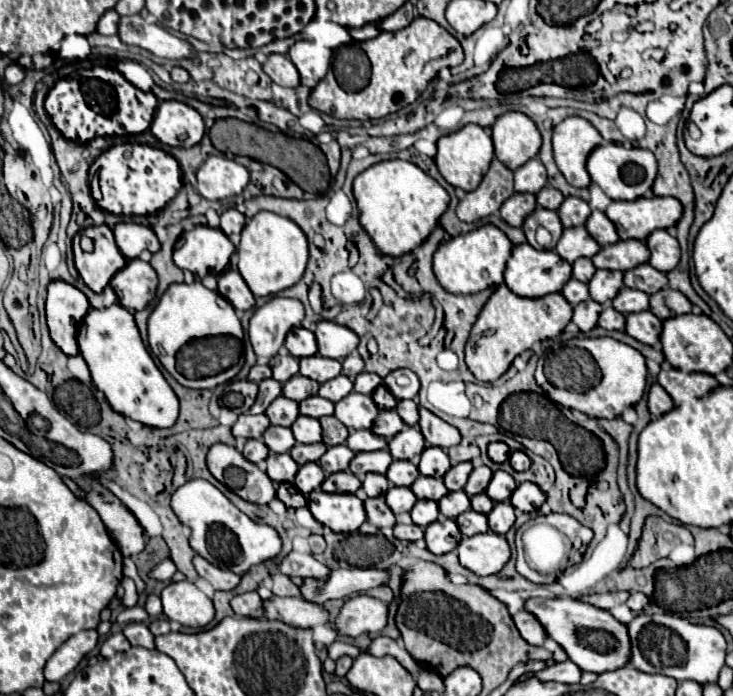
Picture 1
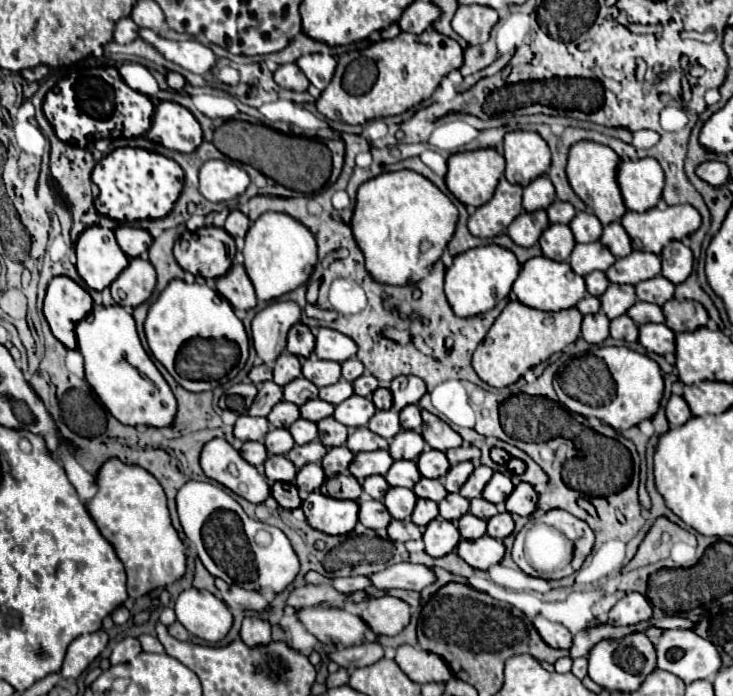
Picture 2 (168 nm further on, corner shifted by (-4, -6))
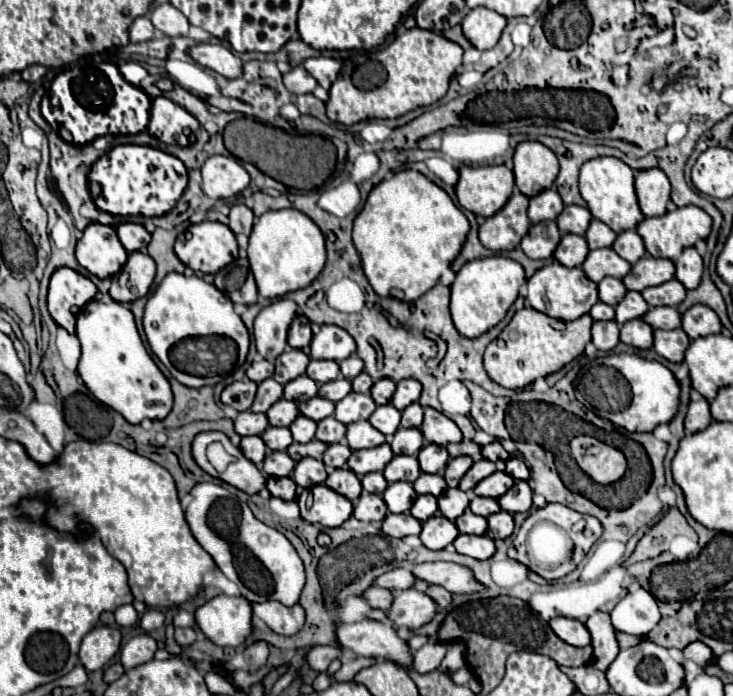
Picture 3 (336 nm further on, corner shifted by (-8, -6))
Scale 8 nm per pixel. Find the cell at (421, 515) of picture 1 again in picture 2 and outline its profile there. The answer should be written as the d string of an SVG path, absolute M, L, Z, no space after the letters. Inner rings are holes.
M419 499L415 509L413 509L413 523L419 527L429 525L435 517L439 515L437 511L437 503L431 503L429 499Z

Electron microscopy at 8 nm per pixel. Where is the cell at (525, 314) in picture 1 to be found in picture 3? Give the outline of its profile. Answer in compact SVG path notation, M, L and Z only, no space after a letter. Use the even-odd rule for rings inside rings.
M523 307L513 315L499 337L487 345L483 357L485 371L489 379L499 383L501 387L521 389L533 383L537 377L555 373L577 355L581 355L585 345L591 341L591 323L591 315L581 315L575 321L559 321L541 311L535 311L533 307Z

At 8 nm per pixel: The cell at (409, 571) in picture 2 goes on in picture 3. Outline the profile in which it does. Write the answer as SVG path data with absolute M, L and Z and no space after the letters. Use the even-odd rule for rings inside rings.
M449 561L419 563L413 567L411 573L415 575L415 579L423 579L429 585L441 585L451 593L473 593L483 589L483 585L473 579L471 569Z

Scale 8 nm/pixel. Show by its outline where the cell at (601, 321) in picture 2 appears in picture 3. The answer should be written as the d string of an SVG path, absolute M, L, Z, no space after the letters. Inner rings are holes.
M595 321L591 327L593 345L601 351L611 351L619 343L619 327L615 321Z

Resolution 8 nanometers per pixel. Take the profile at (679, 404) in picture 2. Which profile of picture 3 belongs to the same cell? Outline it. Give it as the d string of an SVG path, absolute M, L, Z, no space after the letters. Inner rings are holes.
M707 399L703 401L689 401L689 407L687 407L687 415L685 415L685 433L691 435L691 433L697 433L701 429L705 429L711 421L711 415L709 415L709 403Z

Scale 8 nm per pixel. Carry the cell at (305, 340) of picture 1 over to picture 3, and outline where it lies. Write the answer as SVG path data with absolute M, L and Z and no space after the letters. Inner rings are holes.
M297 315L289 327L289 339L287 339L289 345L295 349L303 349L311 343L311 339L313 339L313 333L311 333L309 319L305 315Z

